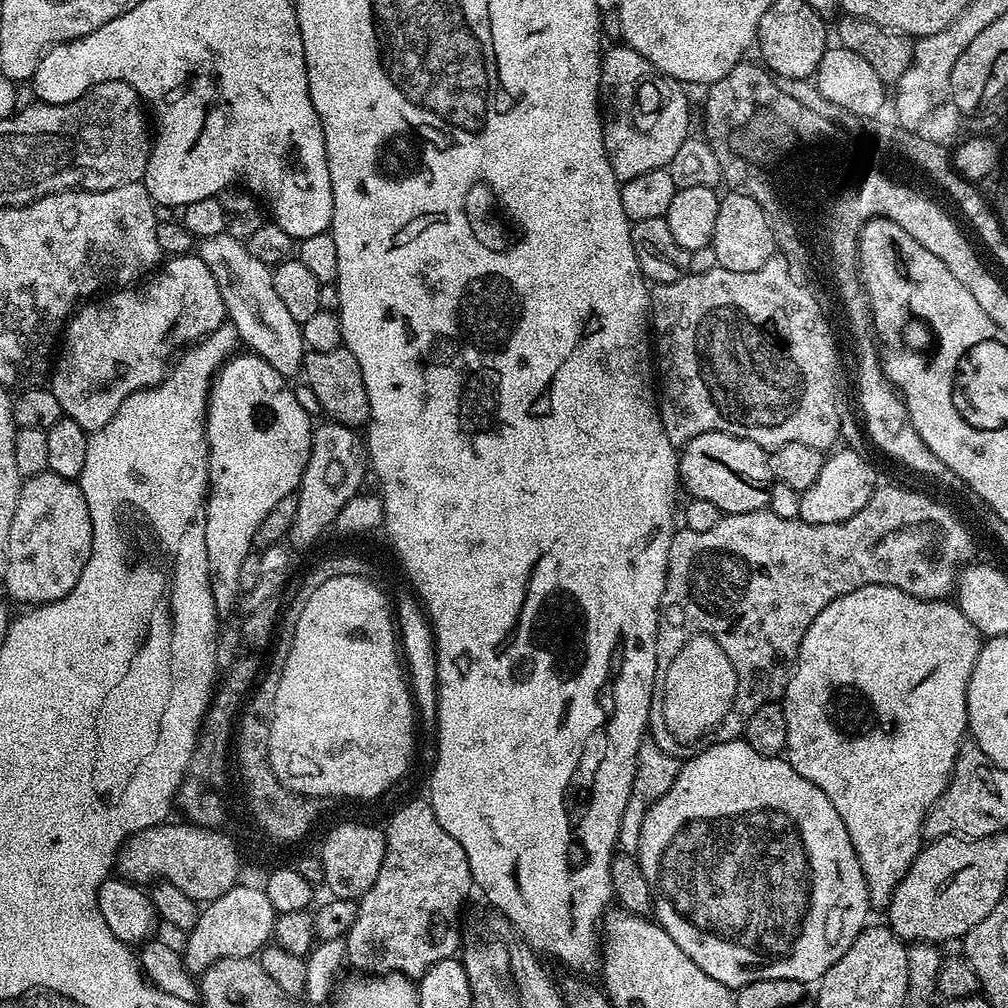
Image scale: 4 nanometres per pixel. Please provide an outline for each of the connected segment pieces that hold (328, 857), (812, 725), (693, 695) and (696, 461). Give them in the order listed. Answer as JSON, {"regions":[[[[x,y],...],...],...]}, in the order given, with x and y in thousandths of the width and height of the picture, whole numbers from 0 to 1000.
{"regions":[[[[359,815],[333,818],[321,831],[315,848],[320,859],[321,879],[331,891],[355,893],[371,877],[382,850],[382,829],[378,820]]],[[[864,579],[855,581],[851,585],[843,585],[843,589],[835,589],[819,601],[808,613],[808,617],[800,625],[800,629],[794,638],[794,644],[790,650],[790,660],[786,662],[786,671],[782,674],[782,680],[776,691],[776,701],[780,708],[780,728],[782,740],[780,753],[783,758],[800,772],[800,776],[808,776],[823,796],[827,796],[827,804],[831,804],[831,812],[839,815],[839,827],[843,827],[843,835],[847,839],[847,847],[851,847],[851,855],[855,859],[855,867],[859,871],[861,891],[866,898],[880,899],[885,893],[887,883],[891,875],[903,863],[907,851],[915,840],[915,826],[917,823],[917,810],[933,789],[938,784],[938,780],[944,771],[944,761],[950,752],[952,739],[958,733],[960,726],[960,701],[958,700],[958,688],[962,669],[966,665],[966,657],[970,657],[970,649],[974,632],[954,609],[954,605],[947,598],[936,595],[916,595],[910,591],[899,589],[887,581],[875,581]]],[[[687,631],[669,649],[663,663],[657,667],[659,688],[653,690],[653,710],[658,714],[664,731],[671,734],[690,734],[702,725],[713,723],[714,714],[726,702],[730,691],[732,671],[724,653],[709,640],[706,631]]],[[[697,429],[678,441],[673,452],[675,480],[688,496],[708,498],[715,510],[727,512],[741,508],[756,508],[763,503],[768,479],[764,470],[762,448],[752,438],[715,429]]]]}

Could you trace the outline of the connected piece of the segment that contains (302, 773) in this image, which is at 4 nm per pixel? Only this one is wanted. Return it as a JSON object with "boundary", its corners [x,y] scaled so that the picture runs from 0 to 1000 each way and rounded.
{"boundary":[[[351,573],[349,579],[339,577],[322,580],[321,587],[313,587],[313,595],[308,595],[308,609],[302,611],[302,619],[298,621],[298,643],[290,643],[290,667],[284,667],[282,671],[282,690],[274,692],[282,694],[282,698],[274,698],[274,716],[267,719],[266,760],[275,770],[275,776],[287,785],[300,790],[342,790],[345,794],[369,794],[400,772],[409,754],[409,737],[413,734],[412,726],[415,726],[415,711],[411,705],[406,676],[399,662],[399,651],[395,646],[390,600],[377,595],[369,579],[361,579],[360,573]]]}

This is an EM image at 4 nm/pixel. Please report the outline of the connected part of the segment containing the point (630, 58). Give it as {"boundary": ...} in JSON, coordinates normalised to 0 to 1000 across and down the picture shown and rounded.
{"boundary":[[[618,42],[612,44],[612,48],[607,48],[604,52],[602,49],[595,57],[595,102],[597,104],[597,118],[599,120],[601,153],[605,157],[605,165],[609,169],[611,178],[618,181],[625,177],[633,177],[633,173],[641,173],[641,169],[662,167],[665,157],[669,157],[669,153],[673,150],[673,145],[677,145],[677,141],[684,135],[685,127],[683,127],[683,95],[679,92],[682,91],[680,84],[676,83],[674,79],[666,79],[665,76],[651,70],[651,66],[641,58],[637,58],[637,54],[633,54],[633,50],[624,48]]]}

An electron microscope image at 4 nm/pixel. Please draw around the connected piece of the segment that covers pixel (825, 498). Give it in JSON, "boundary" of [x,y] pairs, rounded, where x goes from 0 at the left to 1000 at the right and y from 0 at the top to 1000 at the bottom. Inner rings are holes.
{"boundary":[[[834,443],[834,448],[826,447],[820,453],[812,470],[808,474],[808,482],[804,482],[794,489],[795,506],[793,515],[801,520],[830,520],[839,518],[839,514],[847,514],[859,498],[868,490],[871,483],[869,468],[865,460],[857,452],[852,452],[844,443]],[[829,448],[829,449],[828,449]]]}

